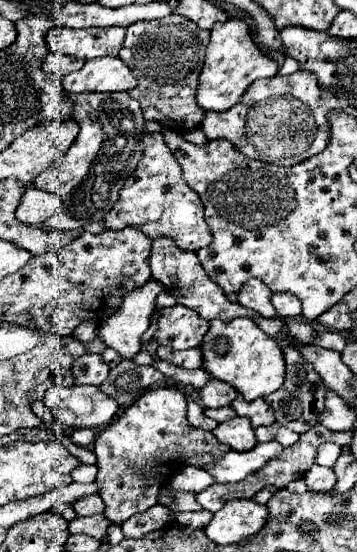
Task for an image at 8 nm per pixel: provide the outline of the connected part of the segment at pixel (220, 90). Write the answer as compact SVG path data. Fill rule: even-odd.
M228 19L226 23L216 23L210 33L212 37L198 79L196 101L204 111L226 111L240 101L240 97L256 79L274 77L278 73L278 65L256 47L248 33L248 25L242 19Z

